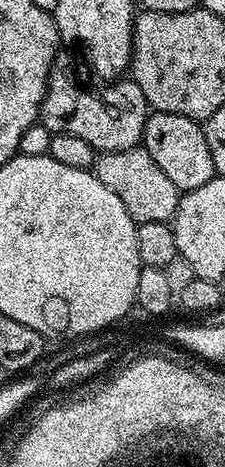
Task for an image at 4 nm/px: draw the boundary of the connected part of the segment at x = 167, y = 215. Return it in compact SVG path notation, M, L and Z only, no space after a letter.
M143 146L97 154L94 174L98 181L102 181L102 185L106 185L106 189L118 193L122 205L126 205L126 213L130 213L136 224L150 221L167 223L176 218L182 193L176 188L174 181L170 181L170 177L166 177L166 173L158 169L154 157L150 157L150 153Z

